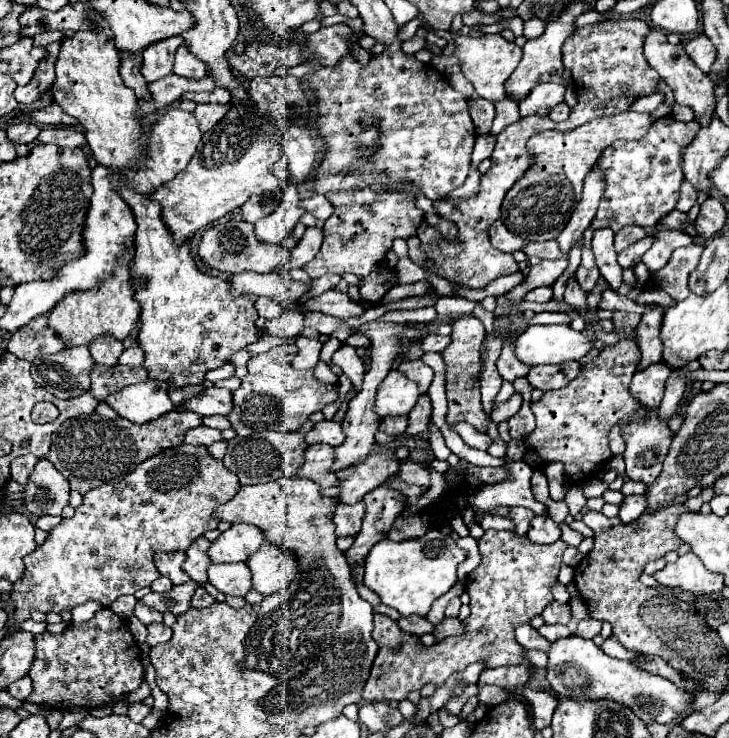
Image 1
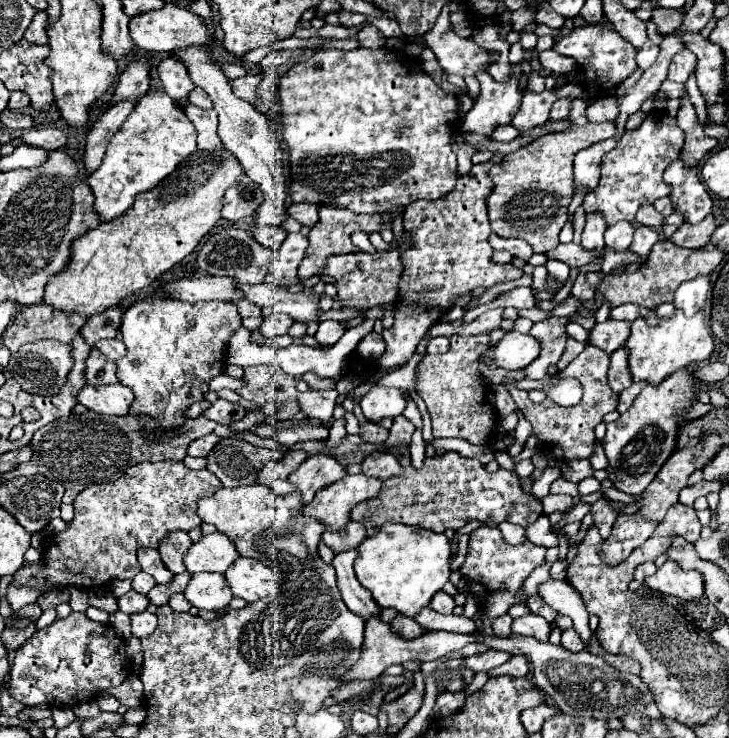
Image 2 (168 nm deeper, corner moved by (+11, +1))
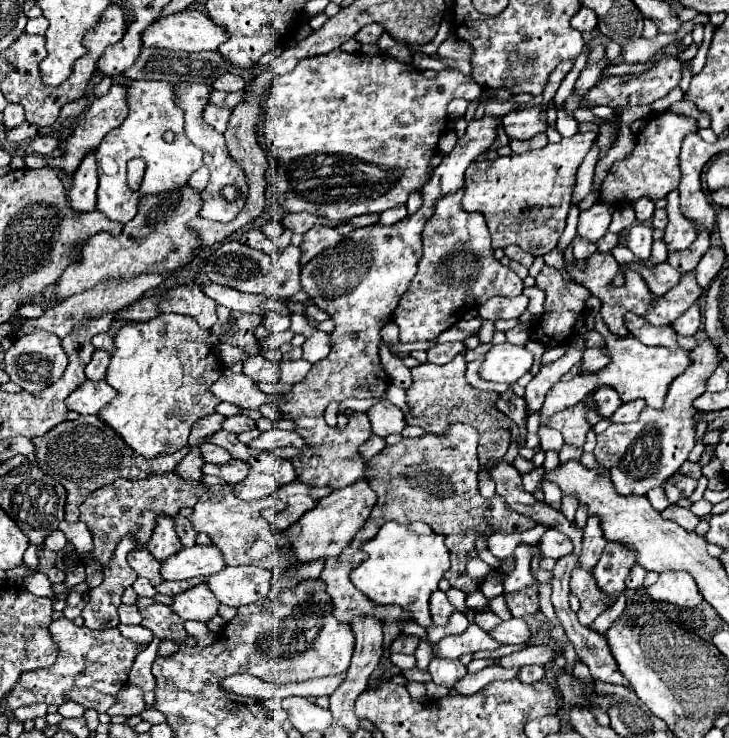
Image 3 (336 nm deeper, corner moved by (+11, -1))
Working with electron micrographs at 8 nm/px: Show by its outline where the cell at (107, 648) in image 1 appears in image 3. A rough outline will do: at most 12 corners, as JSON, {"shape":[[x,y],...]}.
{"shape":[[54,621],[52,667],[24,671],[10,711],[62,705],[70,687],[114,695],[148,647],[118,629]]}

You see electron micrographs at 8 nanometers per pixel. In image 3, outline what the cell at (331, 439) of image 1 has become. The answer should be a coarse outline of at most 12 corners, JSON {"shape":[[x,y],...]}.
{"shape":[[270,429],[260,433],[250,447],[276,451],[304,445],[296,431]]}

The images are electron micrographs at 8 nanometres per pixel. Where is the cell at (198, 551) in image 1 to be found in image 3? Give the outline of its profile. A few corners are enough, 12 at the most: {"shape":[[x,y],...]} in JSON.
{"shape":[[156,517],[146,549],[158,561],[182,549],[174,519]]}

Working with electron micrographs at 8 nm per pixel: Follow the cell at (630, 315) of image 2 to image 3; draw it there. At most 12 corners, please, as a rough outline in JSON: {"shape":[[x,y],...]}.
{"shape":[[636,313],[624,315],[632,337],[648,347],[678,347],[670,325],[656,327]]}

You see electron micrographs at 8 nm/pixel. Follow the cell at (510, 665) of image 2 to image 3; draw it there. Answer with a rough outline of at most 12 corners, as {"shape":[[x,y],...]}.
{"shape":[[542,665],[520,669],[522,683],[536,683],[546,675]]}

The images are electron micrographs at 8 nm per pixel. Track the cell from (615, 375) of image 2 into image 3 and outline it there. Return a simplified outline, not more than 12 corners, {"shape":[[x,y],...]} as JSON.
{"shape":[[602,387],[592,395],[600,417],[612,417],[622,405],[616,391]]}

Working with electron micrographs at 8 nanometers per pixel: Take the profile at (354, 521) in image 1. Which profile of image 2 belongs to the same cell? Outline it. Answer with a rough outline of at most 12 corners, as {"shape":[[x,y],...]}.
{"shape":[[348,521],[340,531],[326,531],[322,541],[340,553],[366,537],[360,521]]}

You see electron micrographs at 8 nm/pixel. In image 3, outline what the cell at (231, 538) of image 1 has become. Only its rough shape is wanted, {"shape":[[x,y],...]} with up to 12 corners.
{"shape":[[194,545],[162,561],[164,581],[224,569],[216,547]]}

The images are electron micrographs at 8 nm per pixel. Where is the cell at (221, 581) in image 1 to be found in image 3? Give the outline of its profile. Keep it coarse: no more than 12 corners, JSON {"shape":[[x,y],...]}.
{"shape":[[208,585],[172,597],[170,609],[184,621],[208,623],[218,605]]}

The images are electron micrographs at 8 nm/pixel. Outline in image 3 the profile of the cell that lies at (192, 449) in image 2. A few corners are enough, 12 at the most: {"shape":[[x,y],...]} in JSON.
{"shape":[[214,443],[200,447],[206,463],[224,465],[230,453]]}

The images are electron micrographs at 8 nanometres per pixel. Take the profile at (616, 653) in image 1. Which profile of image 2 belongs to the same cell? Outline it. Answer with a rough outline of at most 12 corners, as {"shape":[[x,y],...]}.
{"shape":[[550,579],[540,597],[568,615],[588,647],[594,631],[580,593],[568,581]]}

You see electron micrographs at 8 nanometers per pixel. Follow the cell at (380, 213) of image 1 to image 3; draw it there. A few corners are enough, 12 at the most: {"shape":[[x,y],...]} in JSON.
{"shape":[[312,227],[300,243],[306,265],[324,247],[340,243],[334,227]]}

